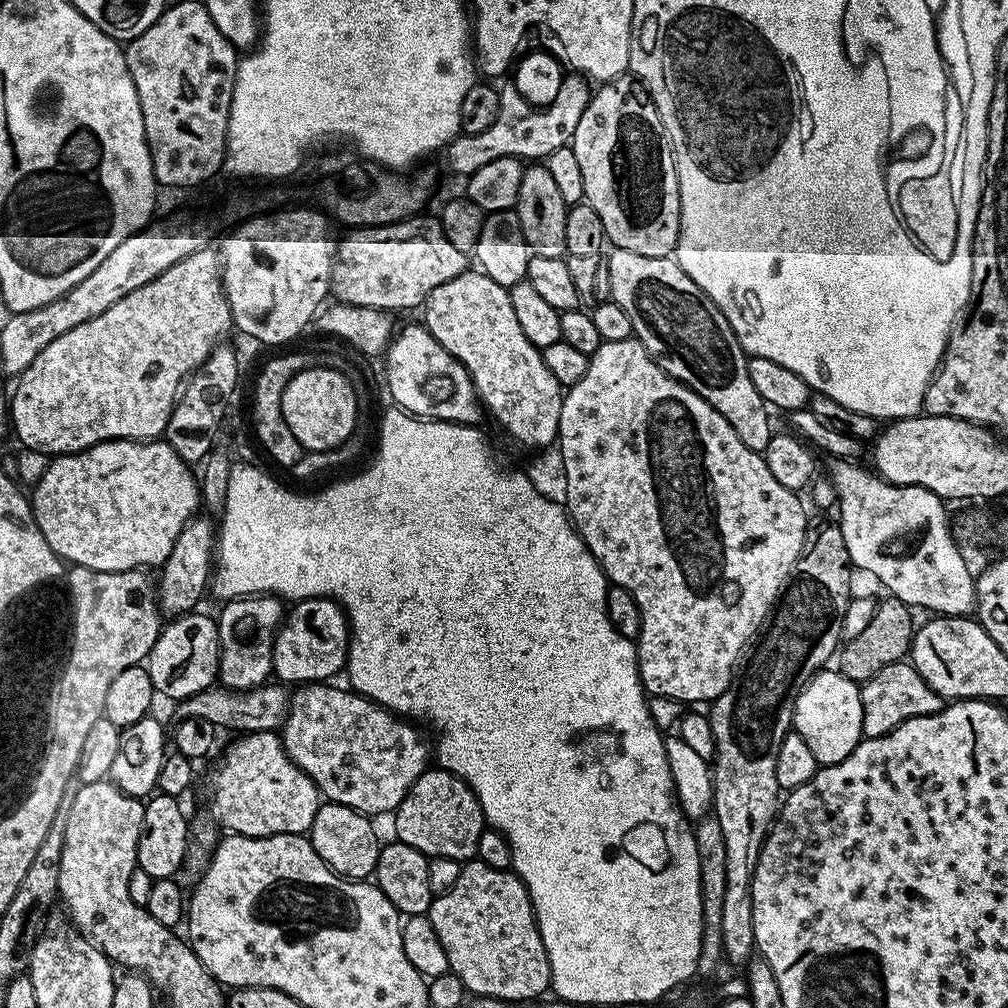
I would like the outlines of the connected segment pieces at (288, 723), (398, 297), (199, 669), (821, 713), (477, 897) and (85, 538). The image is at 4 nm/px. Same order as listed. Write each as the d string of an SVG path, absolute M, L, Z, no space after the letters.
M313 682L297 687L290 700L288 716L282 725L284 750L320 789L321 797L377 818L383 812L395 813L414 782L430 767L430 744L420 737L415 723L401 718L389 708L347 687L335 688L332 682Z
M417 214L408 217L407 220L399 220L377 228L357 228L349 231L348 237L345 240L341 239L336 245L331 295L342 304L381 308L383 312L392 312L397 310L396 308L419 309L430 290L450 282L450 278L458 278L463 272L469 271L469 253L457 250L450 243L450 238L446 238L435 215L424 215Z
M193 610L169 619L161 627L160 637L146 658L153 689L171 702L204 692L217 683L220 675L220 625L200 611Z
M823 668L796 696L792 727L806 741L817 765L837 764L865 739L862 726L862 698L859 685L837 669Z
M478 858L461 868L456 881L433 899L426 913L445 948L449 969L471 995L489 996L492 1002L532 1000L547 993L552 971L526 885L515 871L486 866Z
M164 438L147 442L101 440L82 452L57 455L31 489L34 522L38 522L42 538L50 542L50 550L69 565L103 572L155 569L166 562L178 534L198 508L197 481L192 481L190 473L183 472L188 471L184 467L184 460Z

